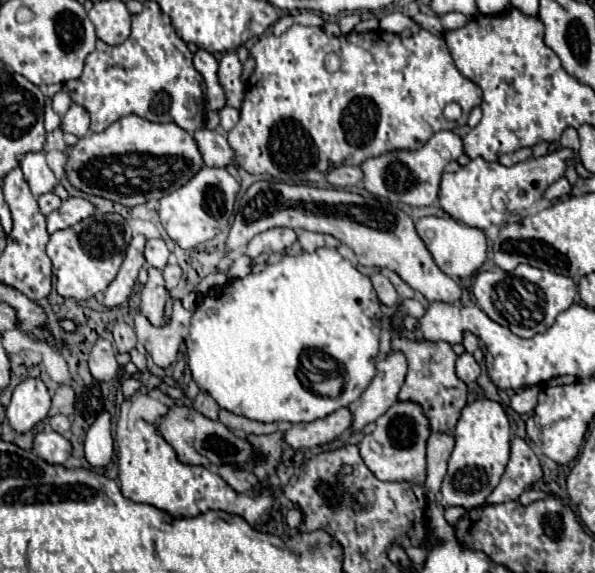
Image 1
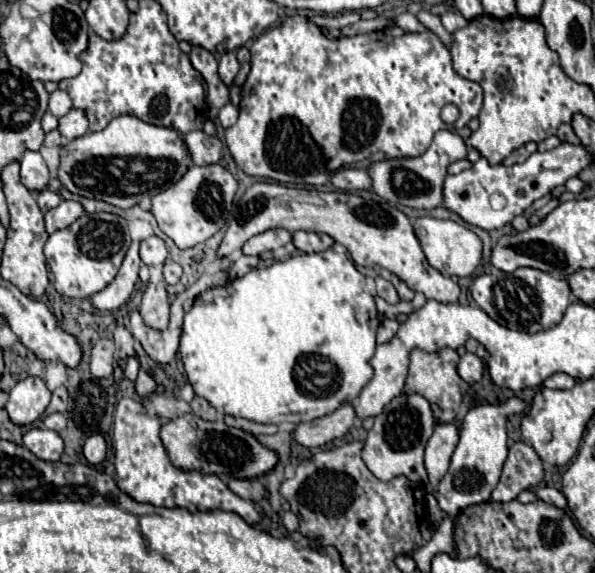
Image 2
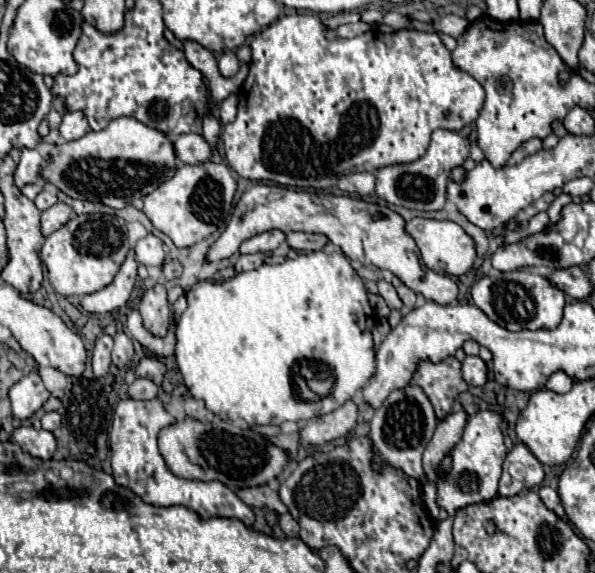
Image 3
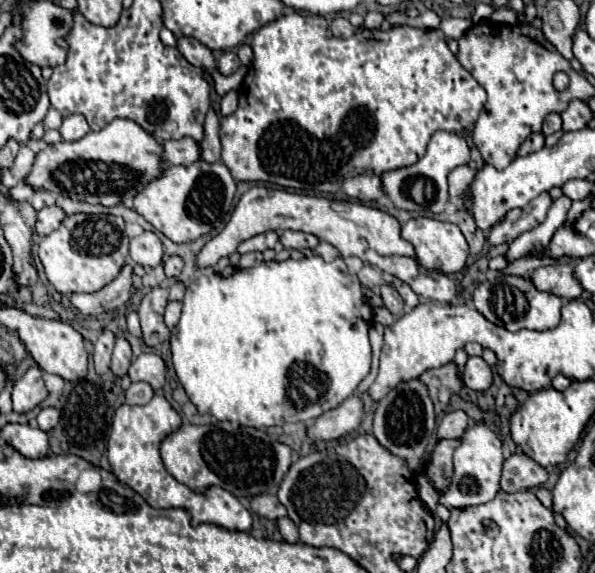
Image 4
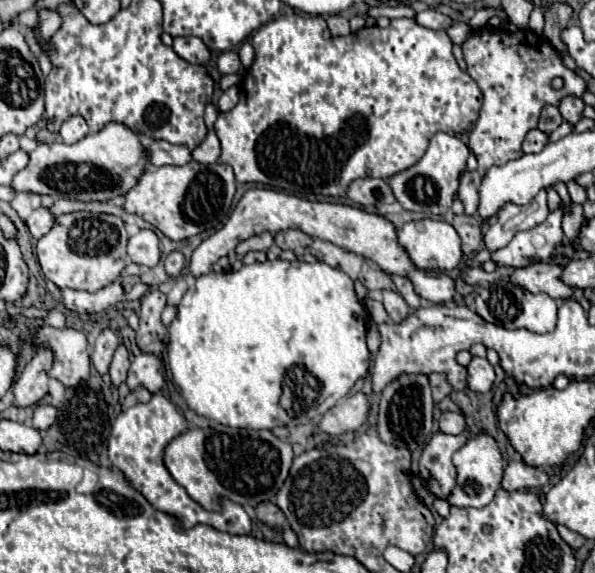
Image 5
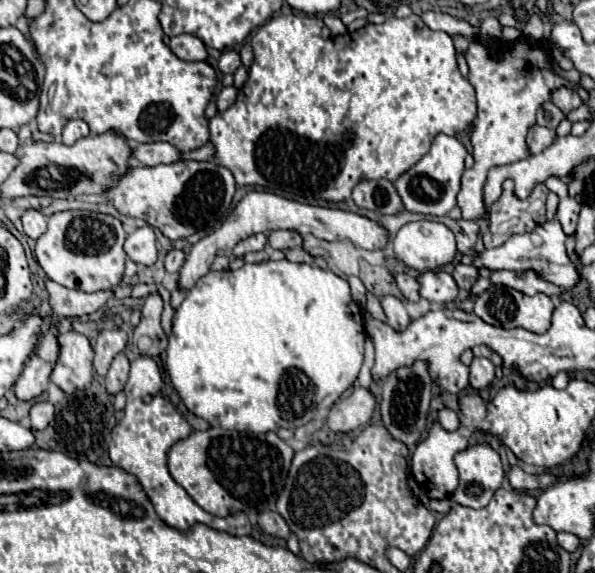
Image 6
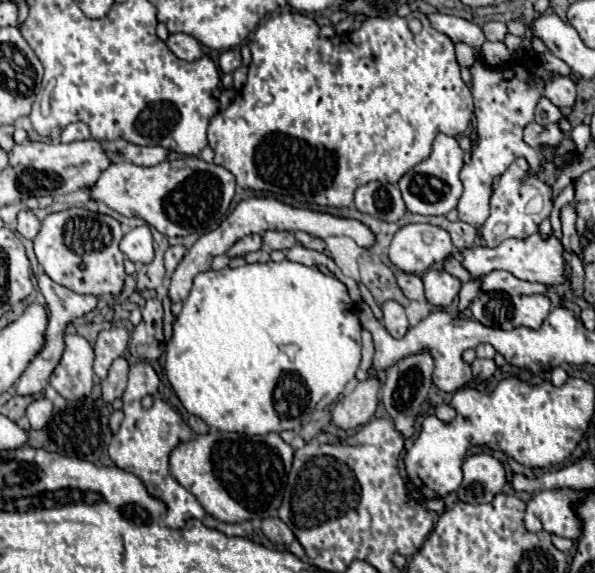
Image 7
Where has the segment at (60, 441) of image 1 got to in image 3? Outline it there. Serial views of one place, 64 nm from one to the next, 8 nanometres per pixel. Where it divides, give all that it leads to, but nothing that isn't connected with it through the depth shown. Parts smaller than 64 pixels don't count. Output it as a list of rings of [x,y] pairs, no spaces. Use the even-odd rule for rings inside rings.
[[[22,426],[22,428],[14,430],[12,442],[16,442],[24,452],[28,452],[40,460],[50,460],[58,448],[58,442],[52,432],[36,430],[32,426]]]

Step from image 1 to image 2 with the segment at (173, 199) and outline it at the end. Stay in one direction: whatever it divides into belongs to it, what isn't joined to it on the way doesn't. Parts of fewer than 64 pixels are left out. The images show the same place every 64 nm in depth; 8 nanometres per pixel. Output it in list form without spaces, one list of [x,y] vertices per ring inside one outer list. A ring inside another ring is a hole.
[[[190,166],[180,182],[152,198],[152,214],[156,216],[160,230],[170,236],[178,248],[192,248],[226,226],[236,190],[238,182],[224,166]]]

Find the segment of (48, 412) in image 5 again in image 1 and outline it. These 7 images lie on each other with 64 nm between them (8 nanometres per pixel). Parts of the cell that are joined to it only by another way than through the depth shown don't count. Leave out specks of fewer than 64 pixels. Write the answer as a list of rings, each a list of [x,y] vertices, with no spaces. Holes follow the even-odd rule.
[[[64,414],[50,416],[48,422],[50,422],[50,428],[52,428],[54,432],[58,432],[58,434],[64,434],[64,432],[70,430],[70,420],[68,420],[68,416],[64,416]]]

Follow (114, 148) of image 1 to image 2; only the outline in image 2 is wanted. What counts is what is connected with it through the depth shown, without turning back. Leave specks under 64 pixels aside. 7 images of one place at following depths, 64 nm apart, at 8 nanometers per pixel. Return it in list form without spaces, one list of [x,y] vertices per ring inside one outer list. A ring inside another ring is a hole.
[[[118,116],[104,130],[86,132],[84,136],[66,144],[60,150],[60,158],[58,178],[72,194],[96,198],[118,208],[132,208],[140,204],[146,194],[154,196],[156,192],[162,192],[168,188],[168,184],[176,184],[176,180],[180,180],[180,176],[184,176],[184,172],[192,166],[192,156],[188,156],[188,148],[184,148],[184,136],[176,132],[176,128],[160,128],[136,116]]]

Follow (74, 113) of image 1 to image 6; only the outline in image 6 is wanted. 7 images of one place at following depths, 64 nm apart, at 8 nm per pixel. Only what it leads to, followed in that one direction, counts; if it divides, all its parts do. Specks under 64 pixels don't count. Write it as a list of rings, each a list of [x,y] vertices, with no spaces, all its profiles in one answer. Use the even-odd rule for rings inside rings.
[[[70,120],[62,130],[62,142],[64,144],[74,144],[76,140],[80,140],[88,134],[90,134],[90,128],[84,120]]]

